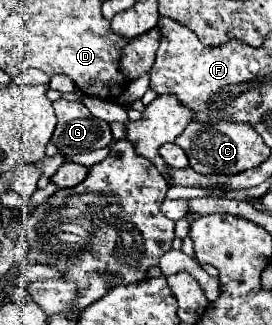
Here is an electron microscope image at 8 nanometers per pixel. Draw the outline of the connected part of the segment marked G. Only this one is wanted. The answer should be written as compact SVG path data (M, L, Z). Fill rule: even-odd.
M59 99L53 107L59 121L51 141L63 155L89 153L111 145L109 123L93 117L83 103Z

